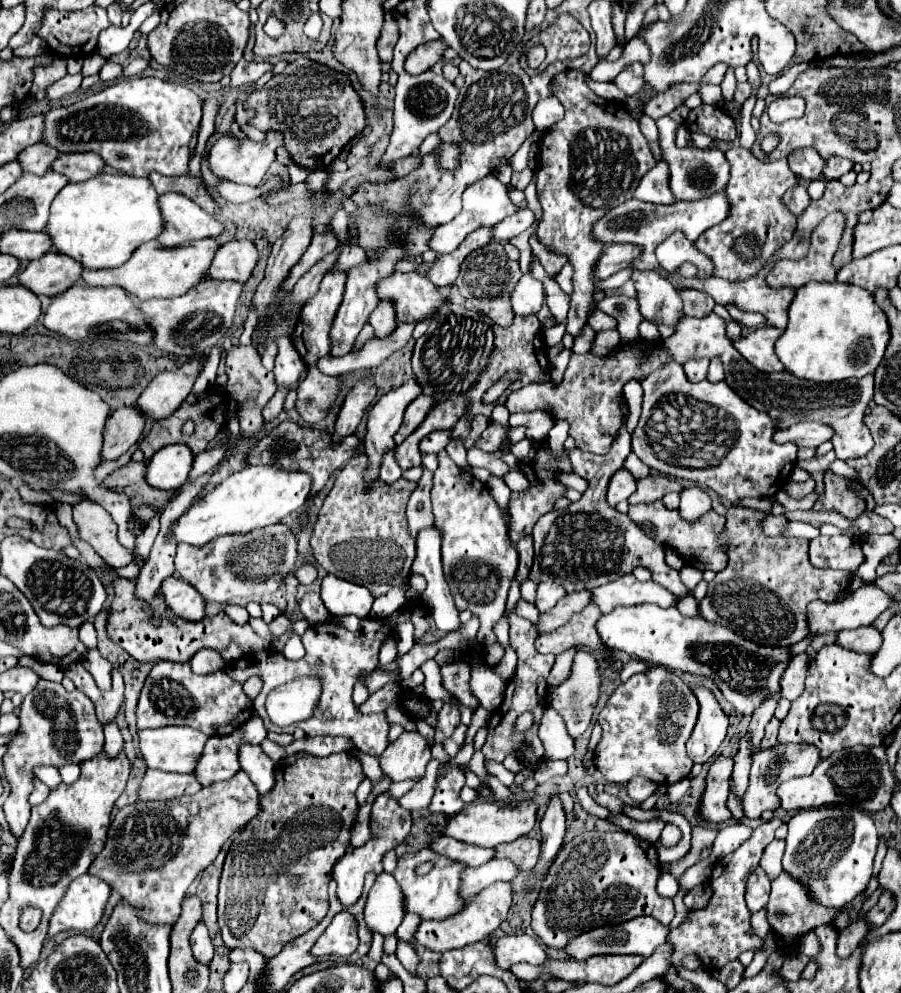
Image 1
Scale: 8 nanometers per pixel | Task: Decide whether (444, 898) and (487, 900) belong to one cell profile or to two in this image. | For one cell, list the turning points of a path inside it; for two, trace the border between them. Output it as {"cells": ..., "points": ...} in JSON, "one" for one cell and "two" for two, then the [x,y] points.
{"cells":"two","points":[[422,919],[447,919],[449,916],[454,916],[457,912],[459,912],[459,910],[463,908],[463,906],[465,905],[466,901]]}

